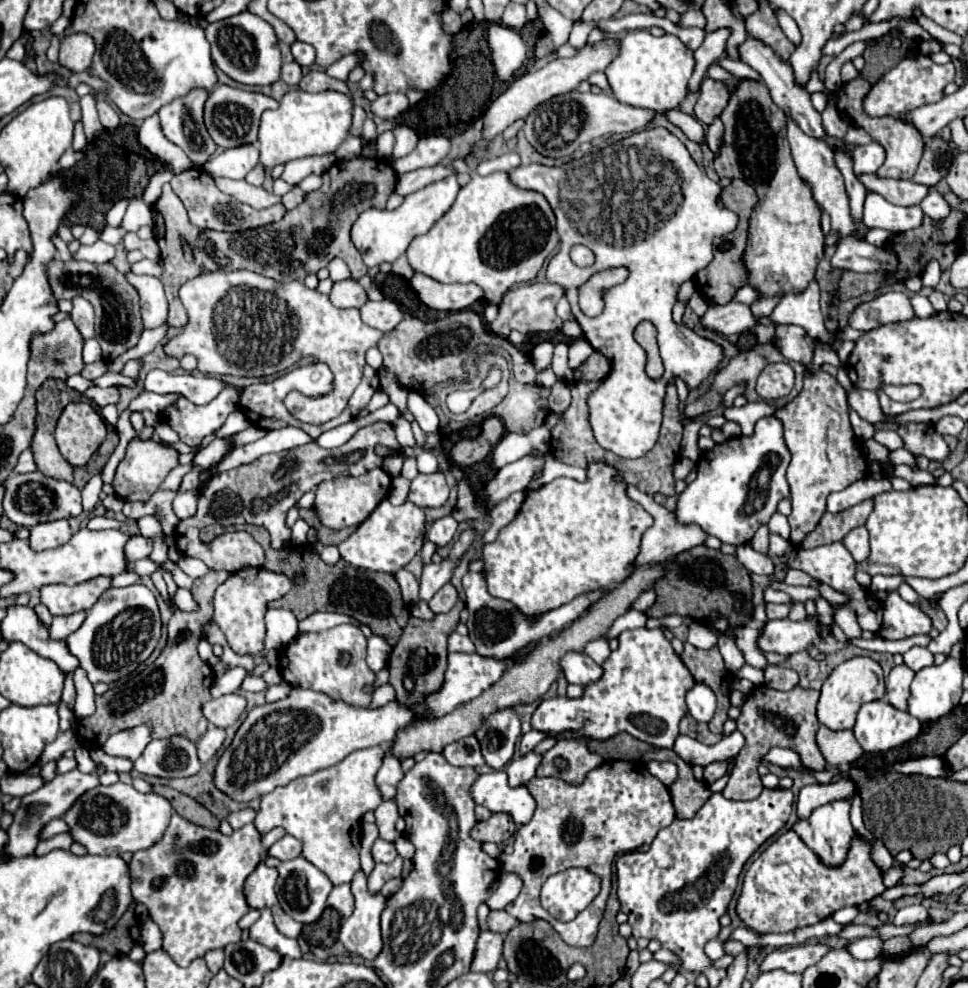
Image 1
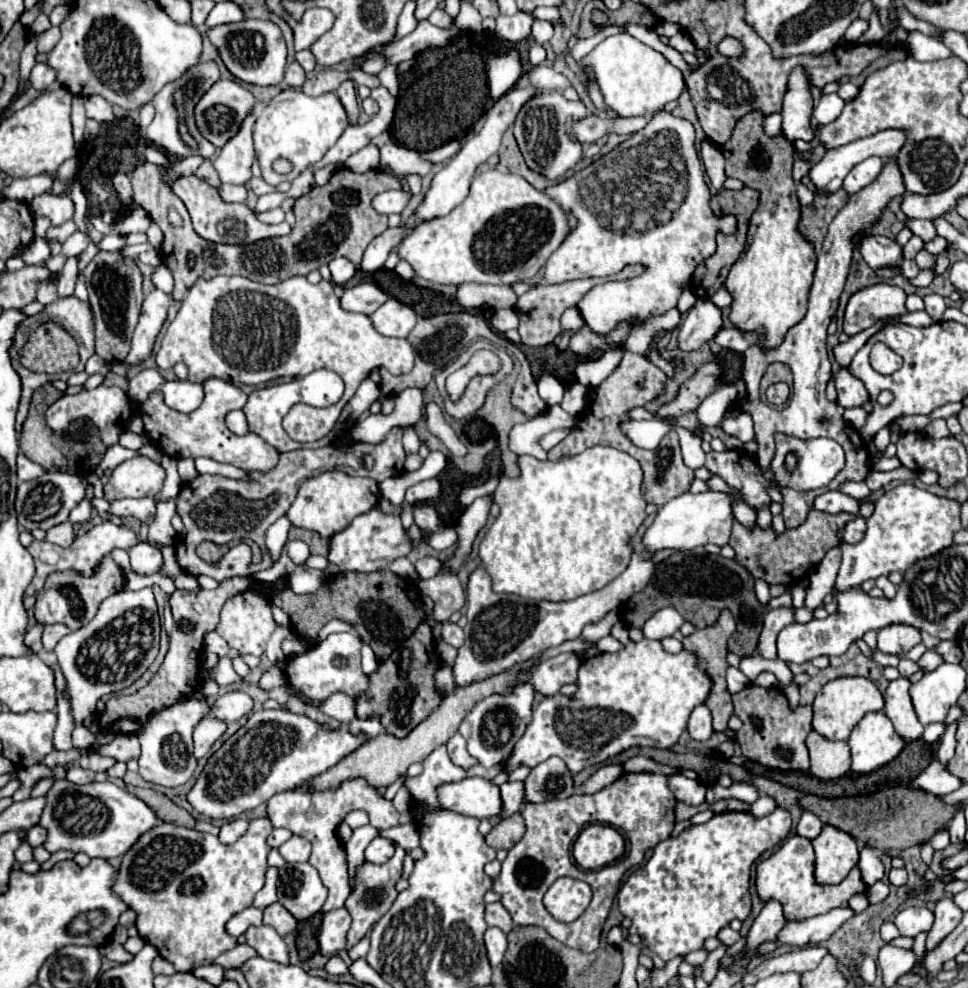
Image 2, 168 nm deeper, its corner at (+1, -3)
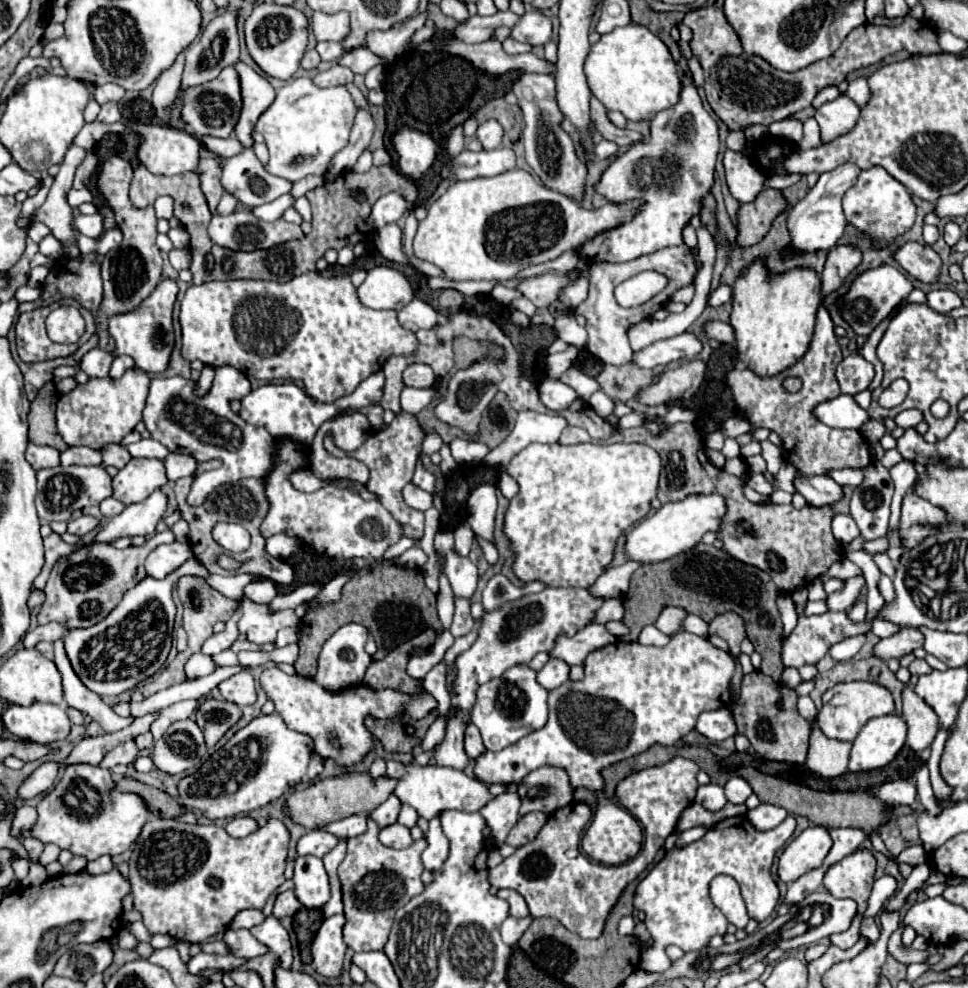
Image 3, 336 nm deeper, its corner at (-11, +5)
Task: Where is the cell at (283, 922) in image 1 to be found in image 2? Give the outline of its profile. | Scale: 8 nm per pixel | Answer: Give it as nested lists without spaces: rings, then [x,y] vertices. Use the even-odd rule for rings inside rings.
[[[279,902],[263,910],[263,924],[273,926],[279,932],[279,936],[287,936],[297,928],[297,920]]]

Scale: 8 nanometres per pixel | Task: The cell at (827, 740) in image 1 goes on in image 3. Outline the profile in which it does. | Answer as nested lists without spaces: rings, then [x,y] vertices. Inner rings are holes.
[[[815,726],[809,736],[809,752],[805,766],[821,778],[837,778],[847,772],[849,754],[851,742],[831,740]]]

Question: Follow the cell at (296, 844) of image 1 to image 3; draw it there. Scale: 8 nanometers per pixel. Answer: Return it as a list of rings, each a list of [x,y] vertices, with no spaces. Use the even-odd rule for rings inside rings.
[[[311,830],[299,840],[297,852],[299,852],[299,856],[323,858],[331,848],[335,848],[335,844],[339,844],[337,836],[323,832],[323,830]]]

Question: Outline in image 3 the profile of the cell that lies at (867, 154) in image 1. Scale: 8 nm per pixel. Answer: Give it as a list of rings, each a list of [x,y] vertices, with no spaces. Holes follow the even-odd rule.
[[[879,166],[865,170],[859,174],[859,180],[853,188],[843,196],[843,212],[847,222],[865,238],[871,240],[875,250],[883,250],[891,246],[899,236],[909,232],[917,218],[917,206],[911,200],[911,194],[903,184],[899,184],[889,172]]]

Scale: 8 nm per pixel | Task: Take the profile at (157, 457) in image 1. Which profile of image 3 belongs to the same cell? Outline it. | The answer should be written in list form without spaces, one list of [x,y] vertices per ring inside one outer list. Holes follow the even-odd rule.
[[[133,458],[113,478],[113,498],[129,506],[145,500],[151,492],[161,488],[165,482],[167,482],[167,476],[161,460]]]

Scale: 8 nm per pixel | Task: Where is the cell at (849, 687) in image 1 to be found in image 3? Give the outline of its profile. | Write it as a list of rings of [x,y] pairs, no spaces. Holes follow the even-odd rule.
[[[847,682],[847,684],[837,684],[829,688],[823,694],[823,708],[817,714],[817,726],[823,730],[827,738],[833,740],[847,740],[853,742],[859,734],[859,730],[875,716],[885,716],[893,714],[895,704],[887,688],[875,684],[875,682]]]

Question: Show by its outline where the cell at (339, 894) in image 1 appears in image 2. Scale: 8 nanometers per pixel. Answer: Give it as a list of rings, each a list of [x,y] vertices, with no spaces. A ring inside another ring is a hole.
[[[347,908],[331,910],[323,916],[323,924],[319,930],[319,946],[323,954],[339,952],[347,946],[347,932],[351,928],[351,914]]]

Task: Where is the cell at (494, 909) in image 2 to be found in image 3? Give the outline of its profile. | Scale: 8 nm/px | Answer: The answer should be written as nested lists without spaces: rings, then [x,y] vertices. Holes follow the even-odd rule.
[[[501,890],[499,896],[503,896],[503,898],[509,902],[509,906],[511,906],[509,912],[511,912],[511,916],[523,918],[523,916],[529,914],[527,902],[525,902],[525,898],[523,898],[519,892],[515,892],[515,890]]]

